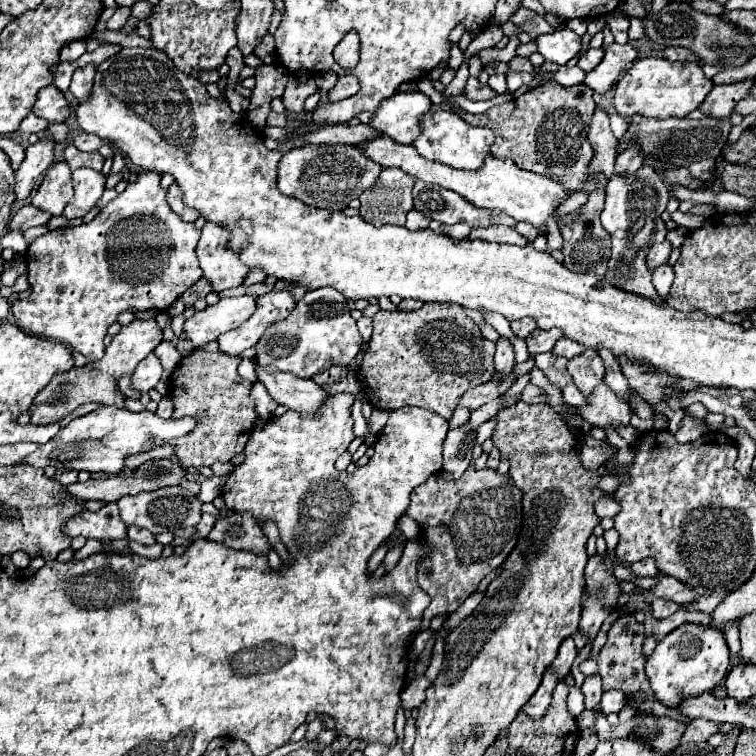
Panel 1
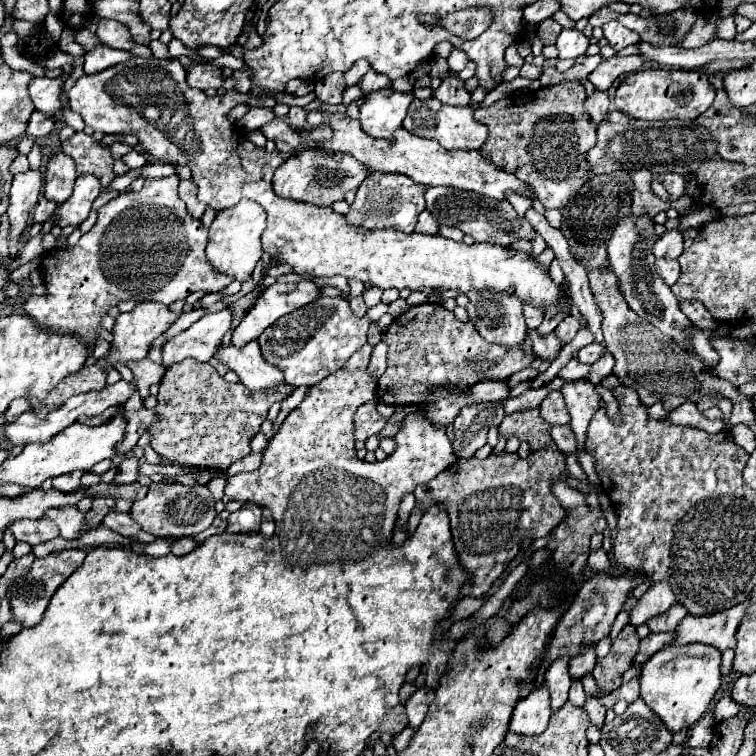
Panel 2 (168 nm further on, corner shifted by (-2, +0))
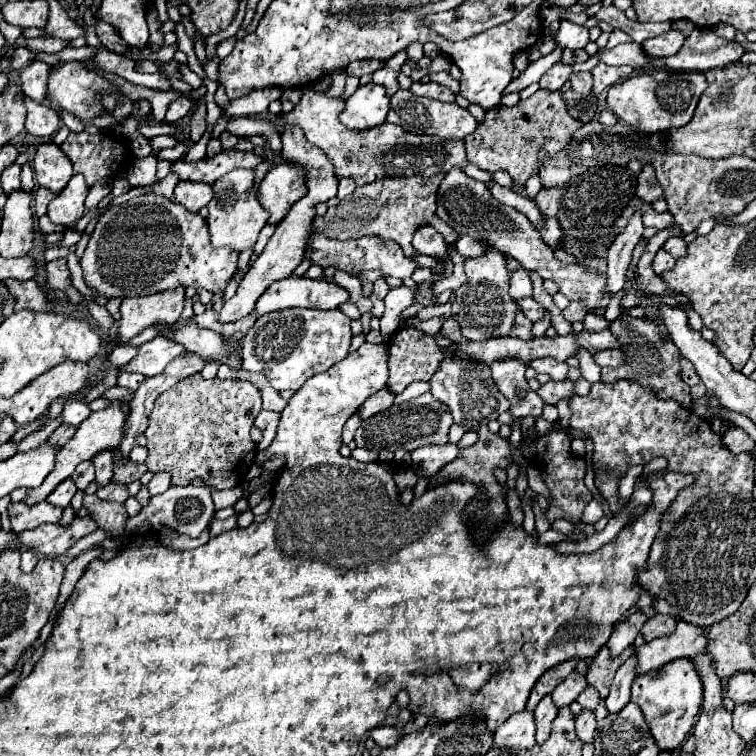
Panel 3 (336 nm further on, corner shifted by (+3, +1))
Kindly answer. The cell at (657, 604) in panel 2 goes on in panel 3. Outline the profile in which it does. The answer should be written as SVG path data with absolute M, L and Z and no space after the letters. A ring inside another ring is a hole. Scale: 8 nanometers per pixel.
M635 611L633 615L629 615L621 623L617 623L609 641L607 641L607 647L611 649L611 653L619 655L627 645L631 645L645 621L647 621L647 615L643 611Z

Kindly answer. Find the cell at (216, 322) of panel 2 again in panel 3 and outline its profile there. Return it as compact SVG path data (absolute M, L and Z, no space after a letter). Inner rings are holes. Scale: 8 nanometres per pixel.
M155 337L149 343L143 343L139 347L139 353L135 359L131 359L127 365L121 367L121 371L129 373L141 373L145 377L153 377L163 373L163 369L175 359L187 355L187 349L179 345L177 341L171 341L169 337Z

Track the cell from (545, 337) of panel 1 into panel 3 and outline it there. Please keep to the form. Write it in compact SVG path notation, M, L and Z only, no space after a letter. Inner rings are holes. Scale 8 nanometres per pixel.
M571 301L571 303L567 305L567 309L563 309L563 317L565 317L569 323L583 321L585 315L587 315L587 309L583 309L583 305L579 305L577 301Z

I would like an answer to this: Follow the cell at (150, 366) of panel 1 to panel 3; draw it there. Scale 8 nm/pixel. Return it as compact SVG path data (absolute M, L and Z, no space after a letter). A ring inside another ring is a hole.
M71 399L63 405L63 411L61 411L61 421L67 423L67 425L81 425L81 421L85 421L87 417L91 415L91 409L87 403L83 401L77 401L77 399Z

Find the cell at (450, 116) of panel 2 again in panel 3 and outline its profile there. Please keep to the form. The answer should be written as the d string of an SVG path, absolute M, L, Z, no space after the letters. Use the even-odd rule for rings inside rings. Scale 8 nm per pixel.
M399 89L391 97L391 113L387 115L387 121L401 125L409 133L435 135L441 139L465 139L467 135L475 133L475 129L477 129L477 121L469 115L467 109L459 107L457 103L441 103L435 99L417 97L411 91L403 91L403 89Z

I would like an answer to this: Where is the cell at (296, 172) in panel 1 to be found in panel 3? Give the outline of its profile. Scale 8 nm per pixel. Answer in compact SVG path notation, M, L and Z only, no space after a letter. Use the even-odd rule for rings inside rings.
M297 163L275 165L259 185L259 203L269 211L269 223L279 223L291 205L307 193L307 169Z

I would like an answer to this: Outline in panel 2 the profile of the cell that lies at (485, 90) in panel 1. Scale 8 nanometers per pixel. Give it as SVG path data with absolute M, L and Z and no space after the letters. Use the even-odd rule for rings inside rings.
M450 76L442 80L440 88L432 92L436 100L442 104L452 104L452 106L468 106L470 104L470 94L464 88L464 82L458 76Z

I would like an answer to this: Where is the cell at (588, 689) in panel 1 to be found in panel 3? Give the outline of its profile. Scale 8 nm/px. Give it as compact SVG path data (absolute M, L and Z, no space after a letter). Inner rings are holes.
M583 709L575 721L575 729L577 729L577 735L583 743L589 743L593 741L593 733L597 729L597 719L595 719L595 713L589 711L589 709Z

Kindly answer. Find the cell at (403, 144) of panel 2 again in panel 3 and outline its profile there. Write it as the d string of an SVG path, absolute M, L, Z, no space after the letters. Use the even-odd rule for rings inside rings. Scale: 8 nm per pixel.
M307 87L299 105L291 111L291 113L281 113L281 123L283 125L299 125L305 133L305 139L319 147L329 161L335 167L335 175L337 177L349 177L353 179L357 185L363 183L371 183L379 177L399 177L399 175L423 175L423 177L431 177L437 173L447 173L453 167L459 167L461 171L465 171L465 167L469 165L467 161L467 153L465 153L465 143L463 141L439 141L439 137L429 137L429 135L413 135L413 133L405 133L403 127L393 125L393 123L383 123L375 129L367 129L367 131L355 131L355 129L347 129L341 121L339 115L343 111L343 99L331 99L325 97L323 93L319 93L315 87Z

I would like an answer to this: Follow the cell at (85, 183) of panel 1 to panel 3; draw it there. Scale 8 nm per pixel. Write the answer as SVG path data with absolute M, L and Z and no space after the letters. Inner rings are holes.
M73 175L67 187L49 203L49 219L55 225L75 225L85 215L85 197L89 193L89 187L83 179L83 175Z

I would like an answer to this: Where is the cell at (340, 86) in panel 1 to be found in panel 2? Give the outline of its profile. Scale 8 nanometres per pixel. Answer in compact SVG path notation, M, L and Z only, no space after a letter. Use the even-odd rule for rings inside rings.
M370 70L358 84L362 86L364 94L370 94L370 92L380 90L380 88L390 88L392 86L392 80L390 78L384 78L384 74L376 74L374 70Z

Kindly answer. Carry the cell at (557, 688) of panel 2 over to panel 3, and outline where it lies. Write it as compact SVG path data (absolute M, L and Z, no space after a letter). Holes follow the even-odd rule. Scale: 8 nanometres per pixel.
M545 695L537 709L535 709L535 723L537 723L537 743L543 743L549 737L551 723L557 717L557 707L549 695Z

